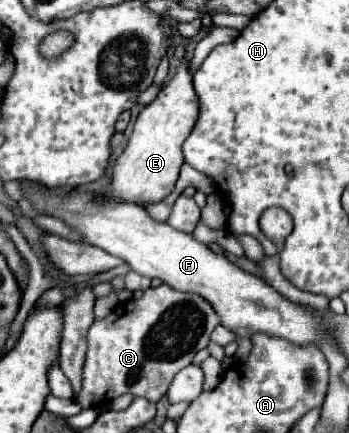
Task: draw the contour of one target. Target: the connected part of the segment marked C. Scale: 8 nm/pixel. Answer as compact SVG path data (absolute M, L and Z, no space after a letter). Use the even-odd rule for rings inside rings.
M167 284L147 288L141 298L119 304L113 314L89 328L83 382L75 400L85 408L101 406L121 394L159 402L175 374L193 362L197 350L207 348L215 326L219 326L219 316L205 298L173 290Z

